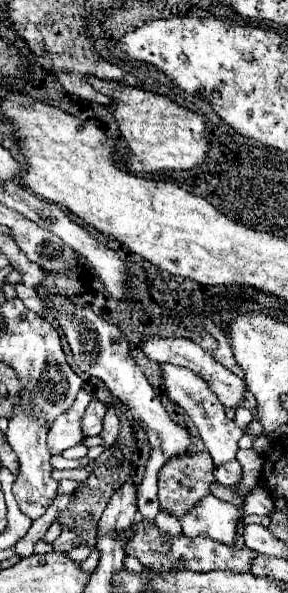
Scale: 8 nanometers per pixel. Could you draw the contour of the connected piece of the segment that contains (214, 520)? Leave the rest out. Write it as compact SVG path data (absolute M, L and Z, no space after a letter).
M206 496L198 504L198 508L194 508L180 520L180 524L186 536L196 538L204 534L216 542L234 544L236 524L240 516L242 512L234 504L218 500L214 496Z

